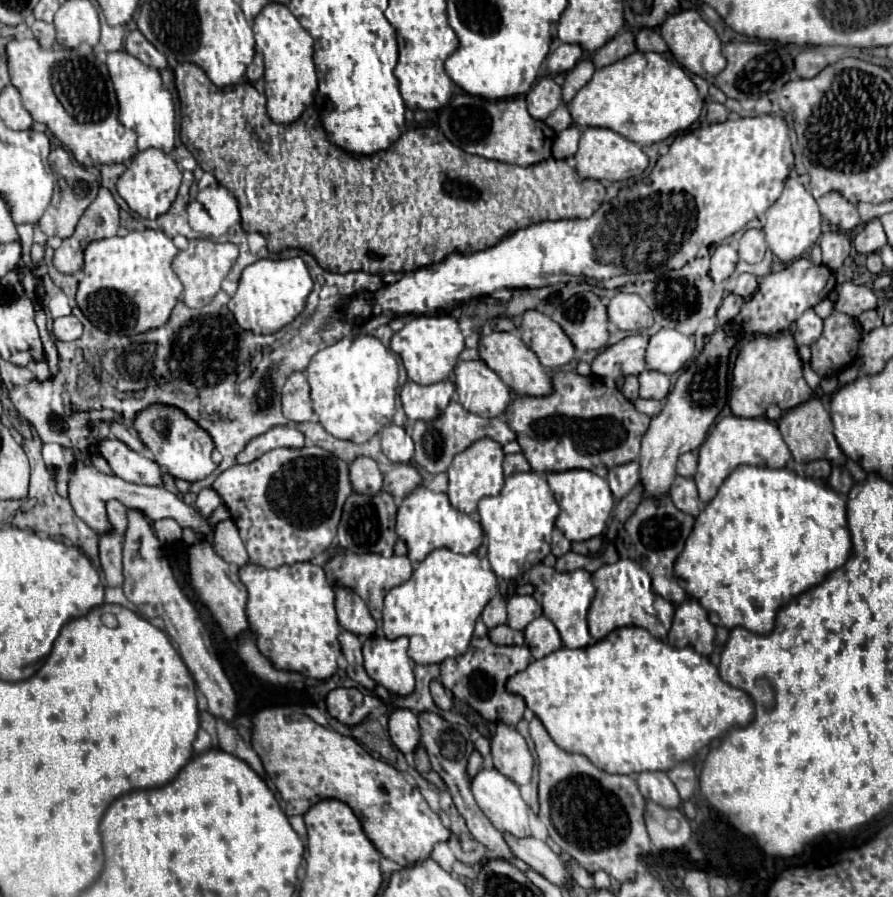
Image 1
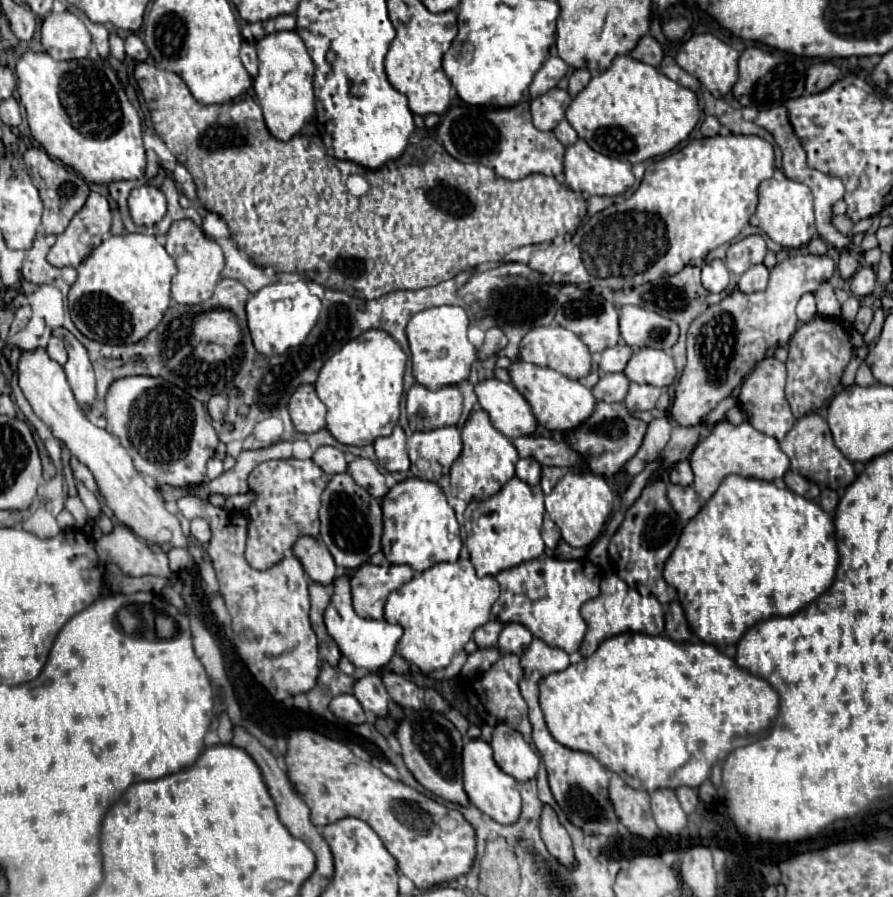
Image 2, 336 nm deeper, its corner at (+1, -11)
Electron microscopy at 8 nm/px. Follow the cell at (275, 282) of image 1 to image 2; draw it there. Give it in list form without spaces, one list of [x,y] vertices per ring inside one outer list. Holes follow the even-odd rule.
[[[306,281],[272,283],[260,289],[246,303],[248,329],[250,329],[256,351],[270,357],[270,355],[282,355],[290,347],[302,345],[302,341],[306,341],[308,333],[318,321],[320,309],[322,309],[322,303],[316,295],[310,293]]]

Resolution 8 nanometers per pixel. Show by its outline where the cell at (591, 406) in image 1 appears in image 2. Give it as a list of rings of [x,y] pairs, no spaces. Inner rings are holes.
[[[596,403],[596,411],[588,421],[584,421],[576,431],[570,431],[566,439],[584,455],[588,455],[588,461],[582,465],[584,469],[612,477],[618,473],[628,459],[634,457],[638,447],[642,445],[646,433],[646,423],[638,417],[634,417],[622,403]]]

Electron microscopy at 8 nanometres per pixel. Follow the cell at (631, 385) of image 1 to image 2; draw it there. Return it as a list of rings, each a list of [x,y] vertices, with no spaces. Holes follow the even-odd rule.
[[[610,373],[600,377],[600,381],[592,387],[592,393],[598,401],[616,403],[616,401],[624,401],[628,393],[628,385],[630,381],[626,379],[624,373]]]

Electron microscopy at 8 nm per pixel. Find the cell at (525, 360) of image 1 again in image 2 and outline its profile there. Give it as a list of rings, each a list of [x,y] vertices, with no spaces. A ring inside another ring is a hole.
[[[516,361],[508,371],[512,377],[512,385],[528,399],[538,423],[546,427],[548,431],[568,435],[572,429],[576,429],[580,423],[584,423],[594,413],[596,399],[592,391],[584,387],[580,381],[572,381],[554,369],[538,367],[538,365],[524,363],[524,361]]]

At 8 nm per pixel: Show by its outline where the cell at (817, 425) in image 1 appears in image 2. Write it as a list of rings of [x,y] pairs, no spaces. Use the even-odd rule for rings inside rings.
[[[810,413],[806,417],[798,419],[794,423],[794,427],[786,433],[786,437],[780,441],[780,447],[790,457],[792,471],[804,475],[806,479],[810,479],[818,485],[826,485],[826,487],[838,491],[838,489],[846,489],[856,479],[856,471],[854,471],[852,463],[834,445],[828,423],[816,413]]]

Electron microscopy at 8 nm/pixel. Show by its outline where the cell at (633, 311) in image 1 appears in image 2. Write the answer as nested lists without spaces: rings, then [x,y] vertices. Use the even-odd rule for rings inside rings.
[[[626,305],[620,311],[620,333],[630,347],[672,349],[678,341],[680,329],[676,321],[662,317],[654,311],[646,311],[636,305]]]

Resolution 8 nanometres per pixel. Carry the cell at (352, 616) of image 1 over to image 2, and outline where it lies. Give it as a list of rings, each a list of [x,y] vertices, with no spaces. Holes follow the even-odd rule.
[[[298,537],[292,551],[312,581],[332,585],[336,577],[336,563],[330,557],[330,551],[316,537]]]

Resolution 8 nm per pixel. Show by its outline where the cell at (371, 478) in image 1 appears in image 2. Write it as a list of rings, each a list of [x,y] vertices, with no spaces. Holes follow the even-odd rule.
[[[318,447],[312,455],[312,461],[326,473],[326,475],[336,475],[336,473],[344,473],[346,471],[346,459],[344,459],[344,453],[336,447]]]

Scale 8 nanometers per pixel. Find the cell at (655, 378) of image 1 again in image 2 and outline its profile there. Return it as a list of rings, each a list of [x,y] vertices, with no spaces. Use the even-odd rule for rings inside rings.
[[[630,382],[624,405],[630,411],[650,411],[650,409],[654,409],[658,397],[660,397],[660,389],[658,387]]]

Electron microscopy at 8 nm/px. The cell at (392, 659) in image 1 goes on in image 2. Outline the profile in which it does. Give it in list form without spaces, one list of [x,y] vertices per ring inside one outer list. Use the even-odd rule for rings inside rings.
[[[338,575],[332,583],[334,593],[330,599],[328,609],[324,611],[324,625],[328,635],[336,641],[340,653],[350,659],[350,663],[360,669],[360,671],[380,671],[386,667],[390,657],[396,651],[396,645],[402,637],[402,627],[400,625],[390,625],[388,621],[376,621],[376,619],[364,619],[356,615],[352,607],[352,595],[350,595],[350,577],[348,575]]]

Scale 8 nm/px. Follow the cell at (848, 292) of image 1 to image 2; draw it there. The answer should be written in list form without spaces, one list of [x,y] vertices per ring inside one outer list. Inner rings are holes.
[[[860,307],[858,315],[856,315],[856,319],[854,319],[854,329],[856,329],[858,333],[864,333],[864,331],[868,329],[870,321],[872,321],[872,307]]]

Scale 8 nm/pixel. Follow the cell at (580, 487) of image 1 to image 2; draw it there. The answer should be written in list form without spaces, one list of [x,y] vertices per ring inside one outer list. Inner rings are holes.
[[[544,467],[540,485],[546,513],[560,527],[562,539],[572,547],[590,547],[598,539],[614,505],[614,493],[606,479],[588,471],[572,471],[572,467]]]

